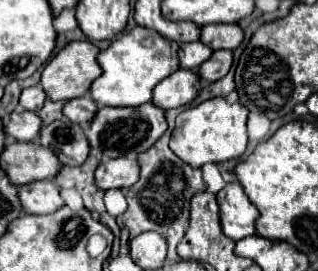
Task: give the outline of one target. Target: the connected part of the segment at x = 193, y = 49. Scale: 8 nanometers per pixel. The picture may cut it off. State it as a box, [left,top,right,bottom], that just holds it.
[180,42,212,70]

